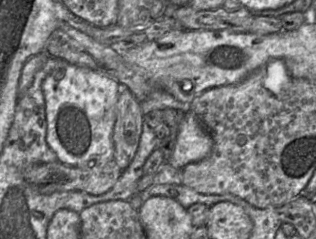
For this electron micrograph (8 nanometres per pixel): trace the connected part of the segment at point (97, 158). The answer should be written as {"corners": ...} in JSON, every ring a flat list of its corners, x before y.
{"corners":[[68,63,61,69,56,69,45,77,42,83,42,90,45,98,46,105,46,121,47,121,47,133,46,141,49,147,57,155,57,160,69,166,79,168,92,168,96,166,104,166,108,162,114,160,114,143,113,143,113,129,116,121,116,105,118,102,119,92,121,90,121,84,114,78,92,70,87,67,78,66]]}

